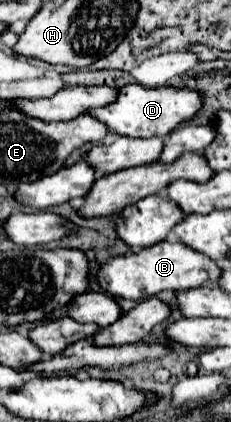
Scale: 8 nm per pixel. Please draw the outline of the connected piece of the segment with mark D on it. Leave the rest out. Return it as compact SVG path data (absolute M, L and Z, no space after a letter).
M140 83L124 85L118 89L118 97L114 103L108 103L98 109L88 109L86 113L100 123L106 125L108 133L124 135L124 137L166 137L172 129L176 129L184 119L192 117L200 109L200 95L192 89L182 91L166 91L164 87L148 89Z

